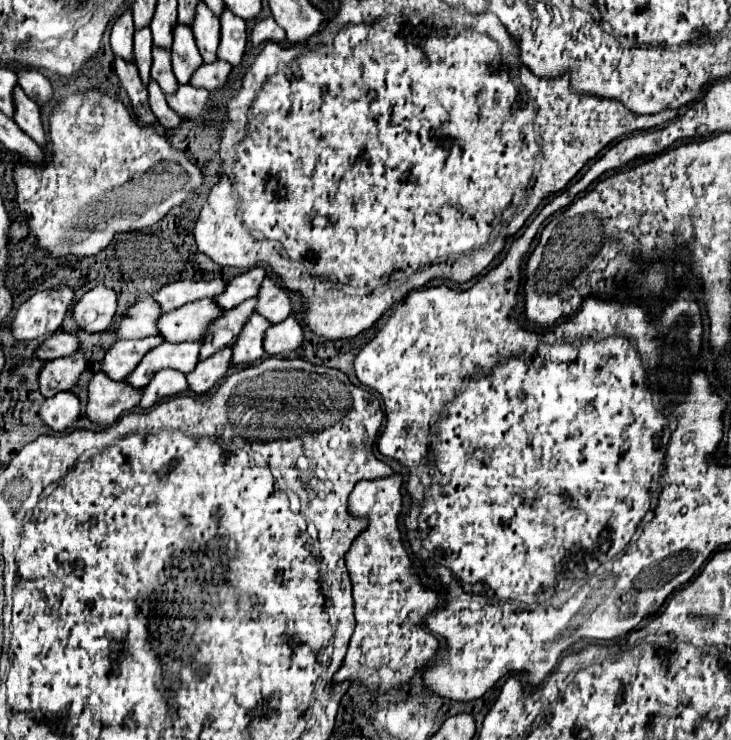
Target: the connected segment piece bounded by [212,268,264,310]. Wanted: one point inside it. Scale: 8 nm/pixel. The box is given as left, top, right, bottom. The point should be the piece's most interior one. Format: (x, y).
(245, 286)

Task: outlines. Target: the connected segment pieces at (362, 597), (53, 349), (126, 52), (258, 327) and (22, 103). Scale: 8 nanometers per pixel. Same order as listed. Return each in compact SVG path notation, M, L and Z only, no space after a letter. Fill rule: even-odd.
M392 474L388 478L380 480L362 480L356 484L348 498L348 510L356 518L370 518L368 528L362 532L360 538L356 538L354 546L348 552L348 570L352 578L352 598L354 598L354 616L356 616L356 626L349 642L349 647L344 658L342 668L336 672L334 680L336 684L344 680L352 682L362 682L368 688L380 688L380 690L390 690L390 688L400 688L410 682L410 678L424 668L430 660L433 660L438 652L438 640L424 628L422 620L426 614L436 610L440 601L440 593L435 590L424 590L418 576L414 574L412 562L402 546L400 540L400 530L398 530L398 514L402 508L402 474Z
M58 330L38 346L36 358L42 360L42 362L48 362L48 360L56 360L56 358L62 358L62 356L74 354L76 348L78 348L76 334L68 334L68 332Z
M126 10L112 26L110 44L116 56L122 56L124 60L132 60L132 36L134 36L134 22L132 12Z
M250 316L238 334L236 342L232 344L232 358L230 364L254 364L264 356L262 350L262 338L264 338L264 328L270 324L262 316Z
M18 86L12 90L12 100L14 100L14 122L22 132L28 132L28 136L38 142L40 146L46 144L46 132L42 128L40 120L40 110L34 100L30 100L24 90Z

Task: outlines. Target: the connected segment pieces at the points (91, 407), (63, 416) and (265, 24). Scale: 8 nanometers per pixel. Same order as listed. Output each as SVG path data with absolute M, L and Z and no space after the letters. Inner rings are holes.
M96 372L88 382L86 418L98 426L114 424L124 412L130 412L140 400L140 390L128 392L124 382L108 380L102 372Z
M58 392L56 396L44 400L38 414L50 430L64 432L68 426L72 426L78 420L80 400L72 392Z
M272 16L258 20L258 22L254 24L254 28L252 28L252 34L250 34L250 42L252 42L254 46L264 44L264 42L268 42L268 40L282 42L284 38L286 38L286 36L284 36L284 30L276 24L276 20L274 20Z

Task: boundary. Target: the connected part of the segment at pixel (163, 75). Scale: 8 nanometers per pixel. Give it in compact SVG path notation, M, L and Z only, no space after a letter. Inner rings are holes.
M152 48L152 70L150 76L158 82L164 94L176 92L178 80L172 76L172 66L170 66L170 50L168 48Z

